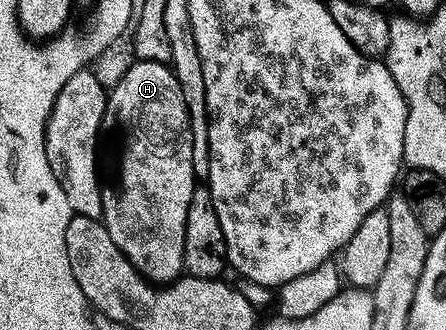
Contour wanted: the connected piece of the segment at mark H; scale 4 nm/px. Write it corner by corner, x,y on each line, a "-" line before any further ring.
136,60
123,73
123,78
109,93
109,109
127,125
127,146
123,149
123,162
119,165
119,190
115,197
104,196
102,223
109,231
109,239
133,263
142,277
159,287
166,287
179,280
184,272
185,235
190,199
197,186
195,180
195,144
197,138
191,128
185,95
177,83
175,70
161,61

